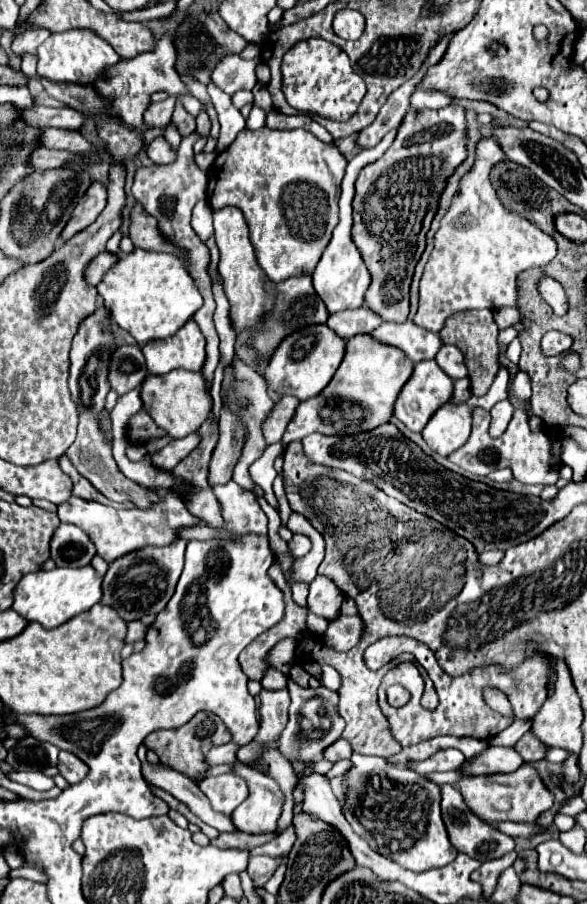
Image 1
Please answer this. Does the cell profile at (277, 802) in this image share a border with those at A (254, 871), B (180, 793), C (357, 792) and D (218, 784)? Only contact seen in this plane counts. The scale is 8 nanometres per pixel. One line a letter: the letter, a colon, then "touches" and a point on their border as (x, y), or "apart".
A: apart
B: touches (233, 822)
C: apart
D: touches (248, 790)

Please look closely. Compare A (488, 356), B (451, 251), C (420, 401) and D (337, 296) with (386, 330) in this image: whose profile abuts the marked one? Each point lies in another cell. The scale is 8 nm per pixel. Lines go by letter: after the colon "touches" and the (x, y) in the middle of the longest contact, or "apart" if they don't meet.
A: touches (440, 338)
B: touches (424, 327)
C: touches (424, 359)
D: apart

